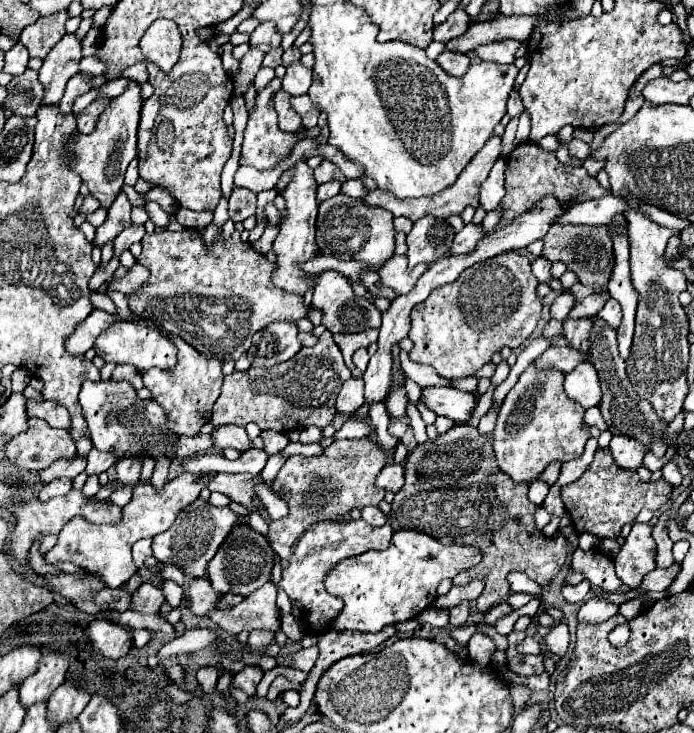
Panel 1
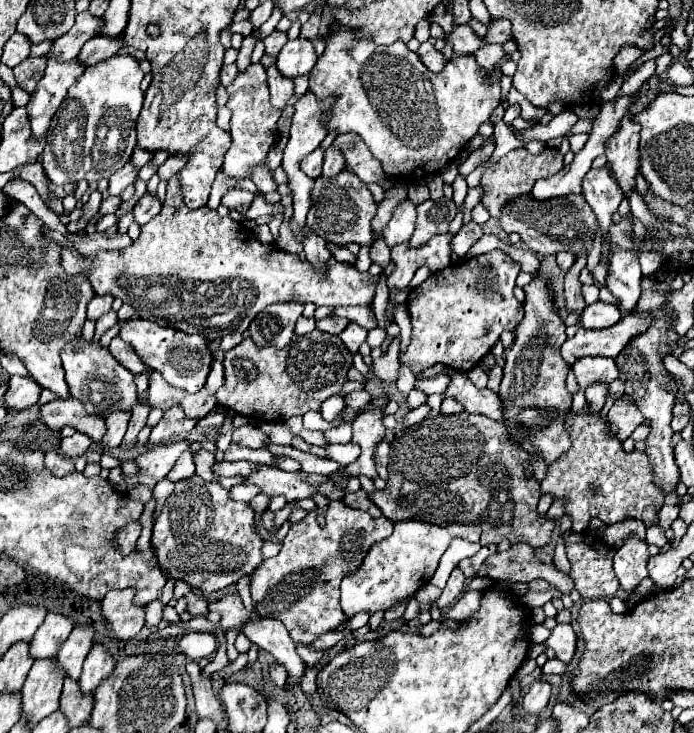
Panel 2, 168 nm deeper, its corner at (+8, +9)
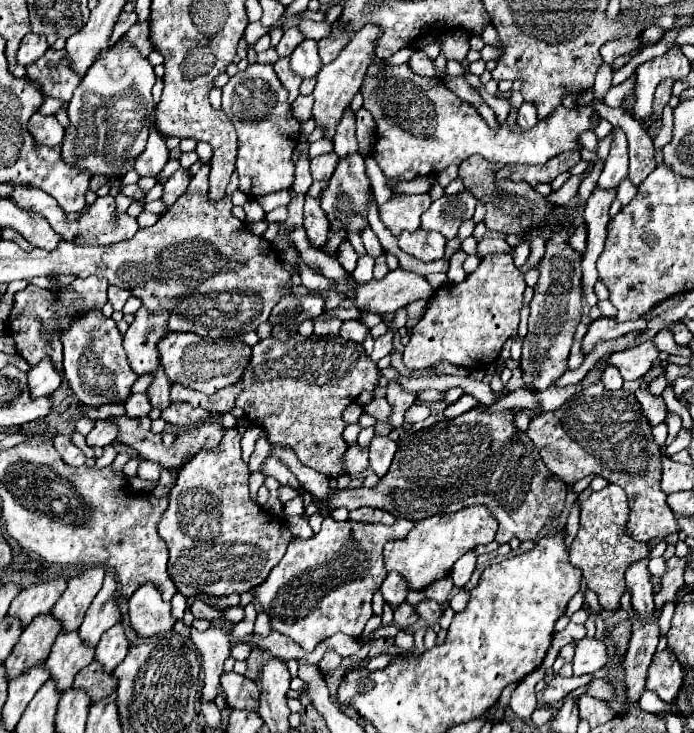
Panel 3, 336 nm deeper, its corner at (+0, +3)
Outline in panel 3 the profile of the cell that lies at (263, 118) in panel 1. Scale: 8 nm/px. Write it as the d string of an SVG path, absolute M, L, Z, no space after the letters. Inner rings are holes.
M254 63L230 77L222 87L222 109L238 133L238 189L246 197L258 199L290 187L294 183L292 153L300 135L300 123L292 115L288 91L284 91L272 65Z

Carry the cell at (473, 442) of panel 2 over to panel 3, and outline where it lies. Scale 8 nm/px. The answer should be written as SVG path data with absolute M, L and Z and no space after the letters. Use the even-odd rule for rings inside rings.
M476 407L460 417L440 419L438 423L422 431L414 431L414 433L408 431L398 443L398 451L394 455L394 461L388 473L380 477L374 489L364 489L364 487L342 489L332 493L328 501L316 499L316 503L328 511L336 507L346 507L348 511L358 507L376 507L392 513L394 517L402 517L410 521L422 521L438 513L452 513L452 511L460 511L462 507L482 503L494 513L498 521L496 541L508 543L512 537L520 541L536 539L544 523L562 511L564 497L566 497L566 483L560 483L560 479L556 479L556 475L552 475L544 467L534 443L528 439L526 433L516 429L514 413L510 409L500 413L488 413L482 407Z

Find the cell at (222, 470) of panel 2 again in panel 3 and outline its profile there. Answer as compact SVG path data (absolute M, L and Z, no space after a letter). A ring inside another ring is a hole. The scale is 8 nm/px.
M272 457L272 459L268 459L266 461L266 467L264 467L264 475L272 475L272 477L276 477L282 485L288 485L288 487L292 487L292 489L296 489L296 487L302 487L302 483L298 481L298 477L280 461L280 459L276 459L276 457Z

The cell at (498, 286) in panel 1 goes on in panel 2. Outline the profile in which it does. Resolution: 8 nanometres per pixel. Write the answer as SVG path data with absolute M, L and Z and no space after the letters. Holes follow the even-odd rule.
M494 249L490 253L466 259L464 263L450 265L448 269L430 273L430 277L422 285L410 289L406 301L412 321L412 341L408 349L400 355L402 363L406 363L414 375L436 363L444 363L462 373L474 369L482 361L482 357L490 353L500 335L504 331L516 331L516 325L524 317L524 303L514 297L518 273L520 265L512 261L512 257L506 255L502 249Z

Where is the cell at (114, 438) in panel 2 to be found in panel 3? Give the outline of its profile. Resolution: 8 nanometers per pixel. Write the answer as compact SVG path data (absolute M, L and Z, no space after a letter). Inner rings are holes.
M132 393L126 399L126 415L128 417L144 417L150 413L150 399L148 393Z

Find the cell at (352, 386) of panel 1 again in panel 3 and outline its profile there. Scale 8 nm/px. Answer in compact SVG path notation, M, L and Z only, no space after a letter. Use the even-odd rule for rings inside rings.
M372 399L368 405L364 405L364 411L374 415L378 421L388 421L388 415L392 413L392 405L386 399Z

